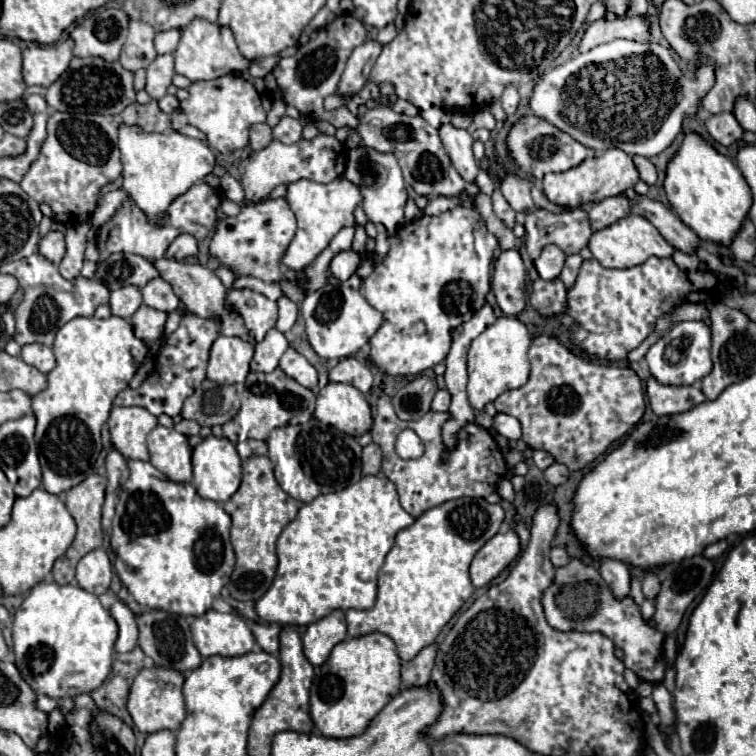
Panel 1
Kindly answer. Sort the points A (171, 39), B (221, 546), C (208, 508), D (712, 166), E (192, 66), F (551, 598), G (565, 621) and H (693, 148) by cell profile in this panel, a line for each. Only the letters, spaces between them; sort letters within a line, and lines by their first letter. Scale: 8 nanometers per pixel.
A
B C
D H
E
F G

